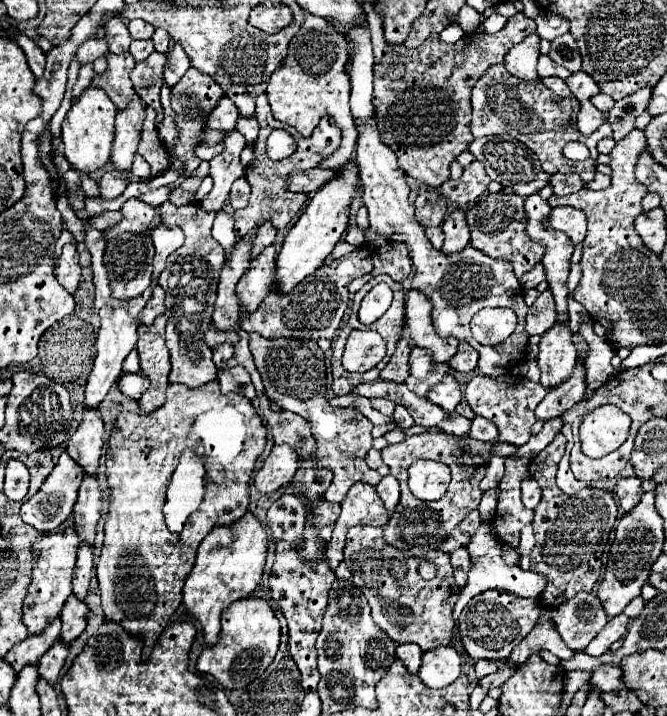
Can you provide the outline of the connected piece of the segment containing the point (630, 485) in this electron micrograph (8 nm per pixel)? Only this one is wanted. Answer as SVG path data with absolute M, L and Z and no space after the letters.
M636 476L632 478L622 478L616 486L614 486L614 494L620 500L620 506L628 512L628 508L634 508L636 502L640 500L640 496L644 494L640 488L640 480Z

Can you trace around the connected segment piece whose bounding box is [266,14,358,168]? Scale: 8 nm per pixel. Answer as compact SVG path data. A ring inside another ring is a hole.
M306 14L306 22L302 24L296 38L292 38L288 56L284 58L284 66L276 68L266 90L274 118L290 126L296 126L296 130L304 136L310 136L324 116L334 118L334 122L340 126L342 130L340 148L332 152L322 164L318 164L318 168L342 166L344 162L352 158L352 152L356 146L358 132L356 132L356 126L350 114L350 104L348 104L350 78L346 74L346 62L348 62L346 38L340 36L332 28L332 24L328 24L324 18ZM304 66L306 66L306 72L304 72Z

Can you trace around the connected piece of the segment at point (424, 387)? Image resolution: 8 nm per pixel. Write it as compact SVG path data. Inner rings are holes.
M412 346L410 352L410 376L406 380L406 386L416 392L418 396L426 396L432 386L442 380L444 374L448 374L450 368L448 364L436 364L432 358L432 352Z

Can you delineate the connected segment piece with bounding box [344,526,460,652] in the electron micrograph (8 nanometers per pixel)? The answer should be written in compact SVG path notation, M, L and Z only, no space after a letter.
M352 526L346 536L344 556L346 556L344 562L354 576L352 582L366 596L366 600L372 608L372 618L376 620L376 626L382 632L386 632L396 644L414 642L424 652L446 644L448 636L452 636L452 630L454 630L450 612L460 594L460 588L456 588L456 582L454 582L450 554L428 552L424 556L426 560L432 560L438 568L438 574L434 580L424 580L418 574L420 558L414 558L414 556L406 558L408 576L404 580L392 580L392 576L388 576L388 560L402 558L402 554L396 548L392 548L388 542L384 542L382 528Z

